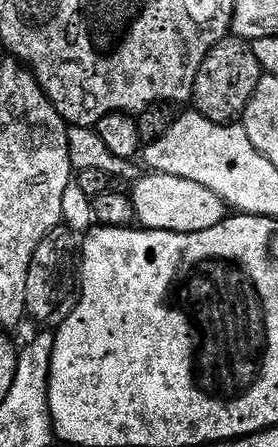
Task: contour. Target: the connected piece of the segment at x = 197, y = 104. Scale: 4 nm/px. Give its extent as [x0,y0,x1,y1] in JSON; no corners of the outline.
[192,38,262,124]

